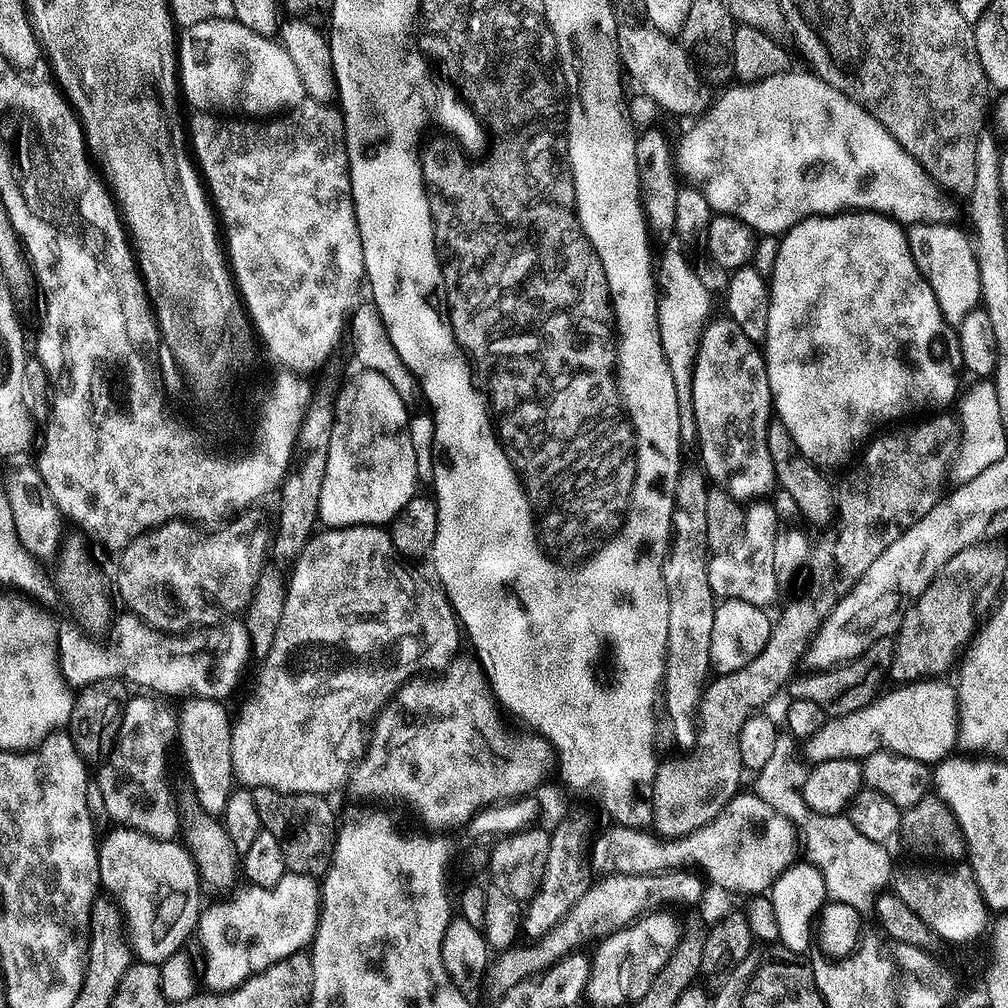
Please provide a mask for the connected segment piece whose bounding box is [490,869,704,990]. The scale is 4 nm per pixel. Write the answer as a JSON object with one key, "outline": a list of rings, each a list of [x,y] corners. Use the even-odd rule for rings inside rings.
{"outline":[[[673,869],[650,875],[627,875],[625,872],[607,873],[592,884],[567,914],[539,937],[537,944],[528,944],[525,948],[513,946],[501,951],[500,956],[491,961],[490,980],[496,990],[503,990],[520,980],[527,980],[533,974],[539,974],[552,967],[556,961],[577,951],[587,940],[599,941],[645,915],[648,911],[673,907],[672,904],[694,904],[702,896],[703,879],[687,869]]]}

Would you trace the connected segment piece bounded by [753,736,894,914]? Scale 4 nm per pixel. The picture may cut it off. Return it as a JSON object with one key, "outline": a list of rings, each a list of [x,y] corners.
{"outline":[[[788,736],[777,737],[774,752],[770,759],[757,771],[756,782],[753,786],[754,794],[795,824],[802,824],[802,842],[806,844],[805,859],[815,865],[824,878],[827,897],[833,902],[848,904],[861,914],[871,913],[879,896],[891,883],[894,867],[892,858],[883,843],[876,843],[873,839],[861,834],[847,815],[818,815],[809,813],[803,793],[798,784],[803,783],[807,776],[807,767],[796,760],[794,756],[793,739]]]}

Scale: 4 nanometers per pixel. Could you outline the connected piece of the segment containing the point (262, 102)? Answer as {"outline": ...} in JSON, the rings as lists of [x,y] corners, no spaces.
{"outline":[[[234,18],[231,20],[203,20],[202,22],[194,22],[187,25],[178,36],[178,56],[216,56],[218,68],[214,68],[214,70],[218,70],[218,72],[212,74],[212,90],[216,90],[220,98],[214,104],[210,104],[210,113],[213,114],[239,114],[244,118],[272,118],[285,110],[297,108],[306,98],[304,87],[302,86],[302,78],[298,78],[298,70],[294,66],[294,61],[290,59],[290,54],[286,54],[286,50],[280,45],[279,39],[263,36],[262,34],[254,34],[254,30],[250,30],[250,26],[242,26]]]}

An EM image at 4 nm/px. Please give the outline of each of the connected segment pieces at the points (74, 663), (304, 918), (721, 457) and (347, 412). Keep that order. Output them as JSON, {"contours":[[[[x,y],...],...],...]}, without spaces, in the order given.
{"contours":[[[[125,611],[123,615],[115,617],[112,631],[116,634],[116,648],[110,650],[104,649],[94,641],[97,639],[79,627],[65,627],[61,631],[60,668],[73,689],[121,676],[129,685],[141,684],[144,687],[141,689],[160,698],[191,694],[205,700],[223,701],[224,696],[235,690],[250,661],[252,643],[248,640],[246,626],[239,619],[228,618],[225,624],[217,622],[199,630],[173,634],[150,627],[132,612]]],[[[286,874],[274,886],[269,888],[253,888],[244,886],[241,892],[233,891],[229,900],[220,900],[217,904],[212,904],[203,909],[200,914],[200,923],[198,925],[198,937],[200,936],[200,948],[204,951],[204,968],[202,964],[202,984],[209,992],[228,992],[231,988],[236,988],[244,980],[251,976],[257,976],[260,972],[265,972],[274,962],[286,958],[295,952],[305,951],[311,945],[312,939],[316,937],[316,924],[320,920],[320,889],[321,885],[311,876],[298,876],[295,874]]],[[[714,318],[705,325],[692,375],[692,401],[696,423],[695,443],[700,444],[699,463],[704,475],[715,487],[724,489],[741,502],[756,502],[767,497],[777,487],[774,462],[770,462],[770,446],[766,446],[768,424],[774,419],[768,363],[764,361],[761,345],[746,338],[746,330],[742,330],[738,322]]],[[[369,368],[356,370],[344,385],[341,383],[334,403],[336,413],[330,434],[330,454],[326,458],[326,478],[322,478],[319,523],[328,528],[349,528],[355,524],[387,526],[418,492],[416,484],[420,475],[408,432],[409,405],[398,398],[398,390],[390,386],[389,380]]]]}

